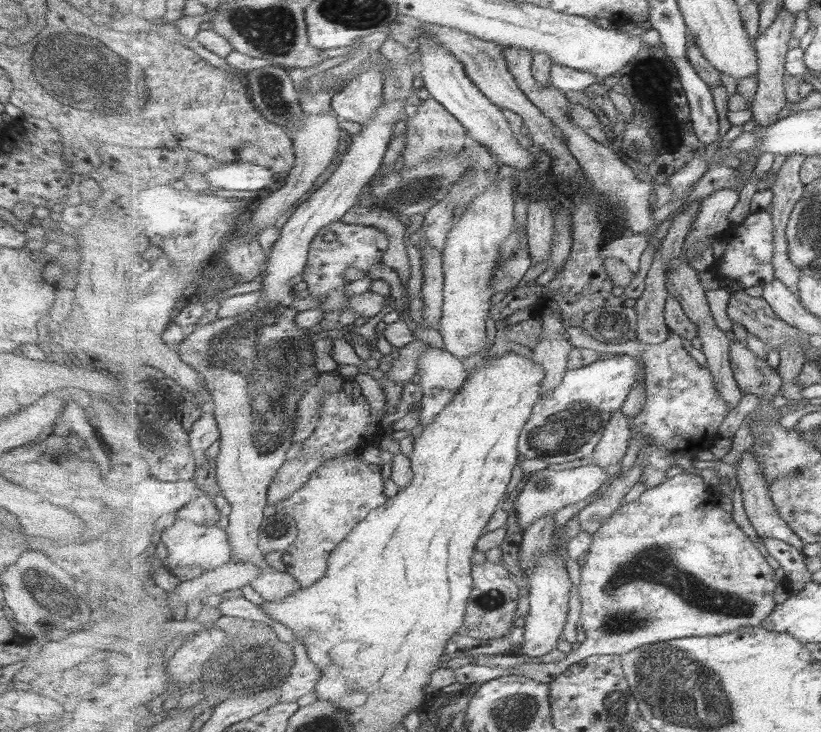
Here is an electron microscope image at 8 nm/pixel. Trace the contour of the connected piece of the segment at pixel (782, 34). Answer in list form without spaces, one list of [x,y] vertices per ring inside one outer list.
[[[783,8],[755,42],[757,58],[759,59],[759,84],[757,94],[752,98],[751,110],[753,119],[756,121],[759,129],[765,129],[767,126],[782,120],[783,117],[779,116],[779,114],[789,104],[787,96],[785,96],[785,82],[783,82],[783,78],[785,78],[786,74],[785,58],[787,58],[787,52],[791,48],[791,38],[793,38],[791,31],[795,26],[795,20],[797,20],[795,13],[791,14],[789,10]]]

